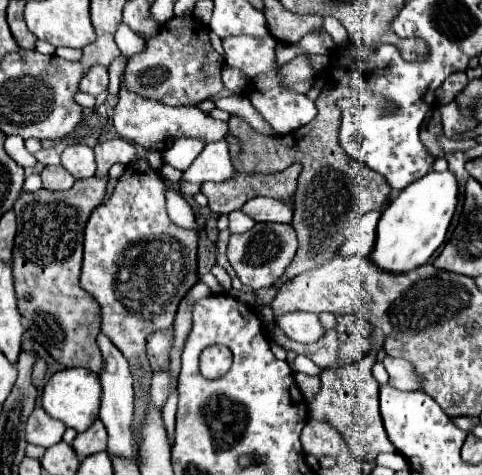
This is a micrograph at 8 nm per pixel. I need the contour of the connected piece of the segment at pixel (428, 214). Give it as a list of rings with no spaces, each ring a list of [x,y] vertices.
[[[428,172],[428,176],[416,180],[398,192],[388,208],[382,212],[376,228],[376,244],[370,252],[372,264],[382,272],[410,272],[430,260],[430,256],[444,242],[452,214],[456,210],[458,184],[452,172]]]

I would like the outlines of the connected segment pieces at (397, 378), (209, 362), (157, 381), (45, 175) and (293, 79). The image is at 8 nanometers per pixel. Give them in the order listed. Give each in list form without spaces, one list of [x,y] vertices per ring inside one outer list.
[[[384,356],[384,368],[390,376],[388,384],[400,390],[418,390],[420,382],[418,382],[418,374],[414,372],[412,364],[408,364],[402,358],[392,358],[392,356]]]
[[[208,346],[200,356],[200,372],[206,378],[220,378],[232,366],[232,352],[224,346]]]
[[[156,370],[152,376],[152,400],[158,408],[164,406],[166,396],[168,396],[168,372],[166,370]]]
[[[46,166],[42,170],[42,188],[46,190],[68,190],[76,182],[70,172],[66,172],[62,166]]]
[[[306,54],[296,56],[294,60],[290,60],[280,68],[280,82],[286,88],[292,88],[294,92],[306,94],[312,86],[312,78],[314,78],[314,72]]]

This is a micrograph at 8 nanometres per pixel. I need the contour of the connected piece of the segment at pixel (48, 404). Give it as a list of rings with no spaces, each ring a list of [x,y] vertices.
[[[66,368],[56,372],[42,390],[42,408],[52,416],[62,420],[68,428],[74,428],[76,432],[84,432],[94,420],[98,420],[98,408],[100,408],[100,378],[94,372],[88,372],[86,368]]]

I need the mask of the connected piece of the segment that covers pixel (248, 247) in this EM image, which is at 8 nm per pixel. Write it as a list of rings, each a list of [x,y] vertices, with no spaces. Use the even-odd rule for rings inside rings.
[[[254,224],[252,230],[244,234],[232,234],[228,244],[228,260],[232,268],[236,270],[236,276],[242,280],[242,284],[258,290],[258,288],[270,288],[274,286],[286,272],[288,264],[292,262],[292,256],[296,256],[298,250],[298,238],[290,224]]]

